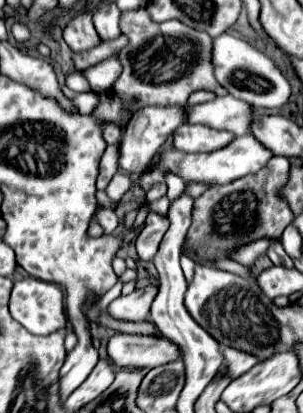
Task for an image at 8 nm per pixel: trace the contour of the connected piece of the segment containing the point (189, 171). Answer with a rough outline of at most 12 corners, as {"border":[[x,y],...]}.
{"border":[[253,135],[191,155],[167,149],[143,173],[147,191],[165,171],[185,181],[231,183],[261,171],[273,151]]}

